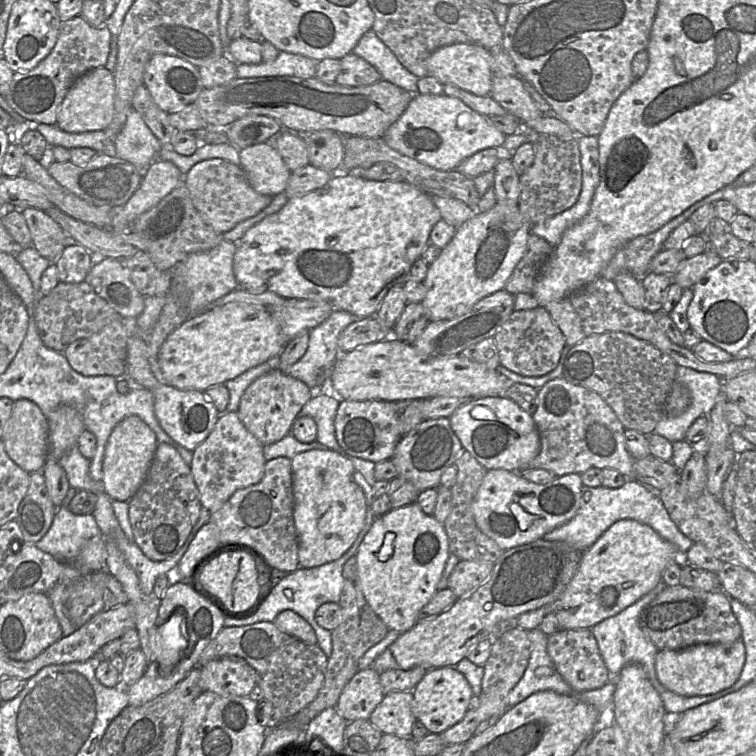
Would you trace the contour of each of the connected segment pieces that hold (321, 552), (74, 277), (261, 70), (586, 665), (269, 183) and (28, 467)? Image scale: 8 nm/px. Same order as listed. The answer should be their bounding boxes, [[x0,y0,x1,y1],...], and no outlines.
[[291,450,365,568],[53,242,96,283],[236,51,319,78],[547,629,613,692],[239,143,291,197],[1,401,48,473]]

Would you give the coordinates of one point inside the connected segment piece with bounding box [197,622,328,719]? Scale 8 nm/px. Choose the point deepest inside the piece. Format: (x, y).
(290, 673)

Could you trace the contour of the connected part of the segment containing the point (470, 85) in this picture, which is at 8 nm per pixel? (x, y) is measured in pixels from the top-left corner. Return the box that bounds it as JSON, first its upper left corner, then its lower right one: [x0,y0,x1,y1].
[427,43,493,96]

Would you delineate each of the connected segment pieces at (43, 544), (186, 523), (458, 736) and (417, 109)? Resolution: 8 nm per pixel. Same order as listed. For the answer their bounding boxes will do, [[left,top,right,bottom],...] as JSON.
[[35,487,102,562],[128,443,202,561],[440,627,531,745],[383,94,506,171]]

